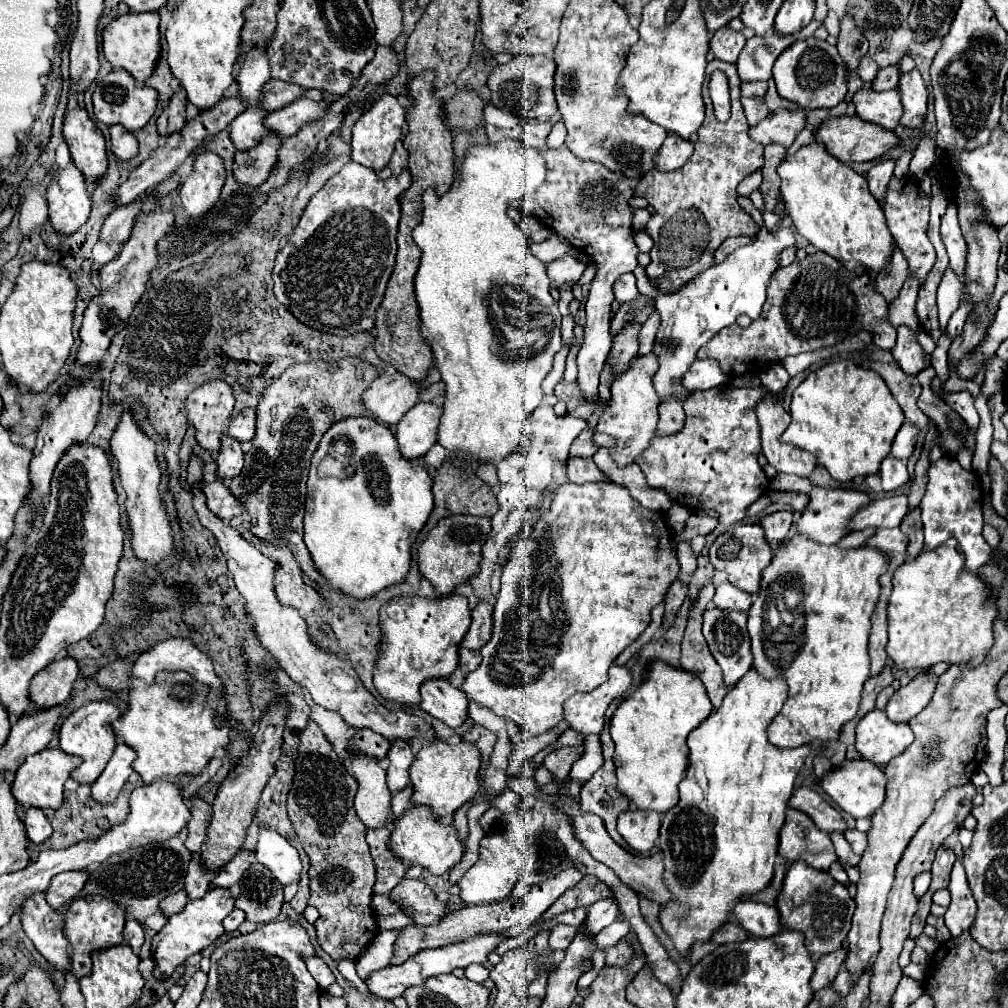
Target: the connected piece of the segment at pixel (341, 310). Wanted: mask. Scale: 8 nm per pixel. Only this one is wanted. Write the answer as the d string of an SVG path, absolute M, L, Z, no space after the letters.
M350 161L308 201L300 223L294 227L288 243L278 251L276 267L272 273L276 299L284 303L298 321L318 331L340 337L374 327L374 315L384 297L384 289L397 254L396 239L400 219L398 195L406 191L408 185L408 171L382 181L372 169L360 167L358 163Z

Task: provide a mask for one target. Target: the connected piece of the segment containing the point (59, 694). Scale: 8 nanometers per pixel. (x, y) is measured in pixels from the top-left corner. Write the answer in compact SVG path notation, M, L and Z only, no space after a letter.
M70 655L52 661L44 671L32 679L30 695L38 709L48 709L54 705L64 705L74 689L74 683L80 675L78 661Z

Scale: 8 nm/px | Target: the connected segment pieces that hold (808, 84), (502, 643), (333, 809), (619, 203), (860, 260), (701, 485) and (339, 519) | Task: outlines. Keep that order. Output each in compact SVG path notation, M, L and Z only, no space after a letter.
M808 37L804 41L792 43L774 63L774 81L778 93L794 101L804 109L820 109L820 107L836 107L846 97L846 75L844 63L834 45L828 41L820 41L816 37Z
M600 481L600 483L584 483L584 485L576 485L576 483L564 483L554 491L546 491L552 499L550 509L542 511L534 531L528 539L518 539L514 543L512 555L508 559L508 563L502 567L502 587L494 605L494 627L492 627L492 639L480 649L482 653L482 663L476 671L468 673L462 691L468 695L468 699L474 699L476 703L492 709L496 715L500 717L510 717L514 723L518 723L518 727L526 733L526 735L538 735L544 731L554 729L560 721L562 721L562 713L564 713L564 701L568 697L572 697L578 691L592 691L594 687L598 687L600 683L604 683L608 679L608 669L614 663L614 659L628 647L632 645L642 631L650 625L650 611L664 601L666 591L670 589L670 585L676 581L678 573L680 573L680 563L676 557L676 551L662 539L664 535L668 535L668 527L666 527L666 519L656 513L650 511L646 507L642 507L636 499L630 497L628 489L624 485L612 483L612 481Z
M312 719L300 733L296 771L286 799L292 827L310 857L310 905L320 911L314 923L320 947L334 959L356 961L380 933L372 909L376 865L366 843L366 827L354 811L356 779L344 769L332 743Z
M530 123L530 125L518 125L514 129L498 129L492 125L486 125L488 139L492 143L500 139L518 139L522 143L528 143L536 147L548 167L546 181L542 187L534 193L534 209L528 209L534 217L538 217L544 225L566 237L572 247L584 255L588 255L596 263L596 277L590 287L590 295L586 301L586 325L584 325L584 345L578 351L578 385L586 393L586 399L594 399L598 391L600 371L608 357L608 351L612 347L610 337L610 321L612 321L612 303L614 293L612 285L622 273L630 273L638 267L638 245L634 241L634 229L632 229L632 215L634 207L628 205L634 197L634 187L638 179L608 171L600 163L586 163L580 161L566 145L560 149L546 147L546 137L550 133L550 123Z
M822 143L802 145L778 165L782 199L798 233L816 249L838 259L848 271L880 271L892 255L892 235L880 203L870 195L868 183L846 163L834 159Z
M732 385L690 393L684 403L686 423L682 431L654 437L650 447L636 457L648 487L664 489L674 503L688 509L716 511L722 527L742 521L748 507L770 483L758 465L760 425L754 413L754 405L764 395L764 387L738 389Z
M416 403L398 421L396 437L372 417L350 417L332 423L320 439L308 475L304 543L332 587L366 599L406 577L410 545L434 507L432 477L412 461L436 443L440 415L438 405Z

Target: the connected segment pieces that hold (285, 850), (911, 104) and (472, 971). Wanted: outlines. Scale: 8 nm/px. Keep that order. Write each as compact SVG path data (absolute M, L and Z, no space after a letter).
M260 829L260 837L256 843L256 857L262 865L266 865L272 875L282 883L298 883L302 861L298 857L298 851L276 831L272 829Z
M912 69L910 73L904 73L898 83L902 91L902 105L904 115L900 123L908 129L918 129L924 123L926 117L926 105L928 105L928 91L924 89L926 83L918 69Z
M470 965L468 969L466 969L466 977L470 979L470 981L476 981L476 983L484 983L486 979L488 979L488 969L484 967L484 965Z

